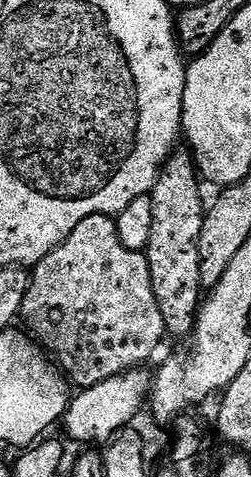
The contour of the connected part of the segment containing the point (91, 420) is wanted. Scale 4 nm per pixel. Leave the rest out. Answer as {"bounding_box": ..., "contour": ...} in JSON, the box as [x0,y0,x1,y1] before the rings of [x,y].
{"bounding_box":[61,369,153,445],"contour":[[[136,369],[126,371],[117,377],[109,377],[109,381],[101,381],[92,387],[84,387],[78,392],[79,396],[72,398],[67,405],[67,414],[61,420],[61,427],[67,430],[67,435],[75,443],[87,443],[83,445],[106,444],[115,438],[116,431],[122,431],[124,427],[134,424],[139,410],[144,410],[149,399],[149,392],[153,382],[146,370]]]}

